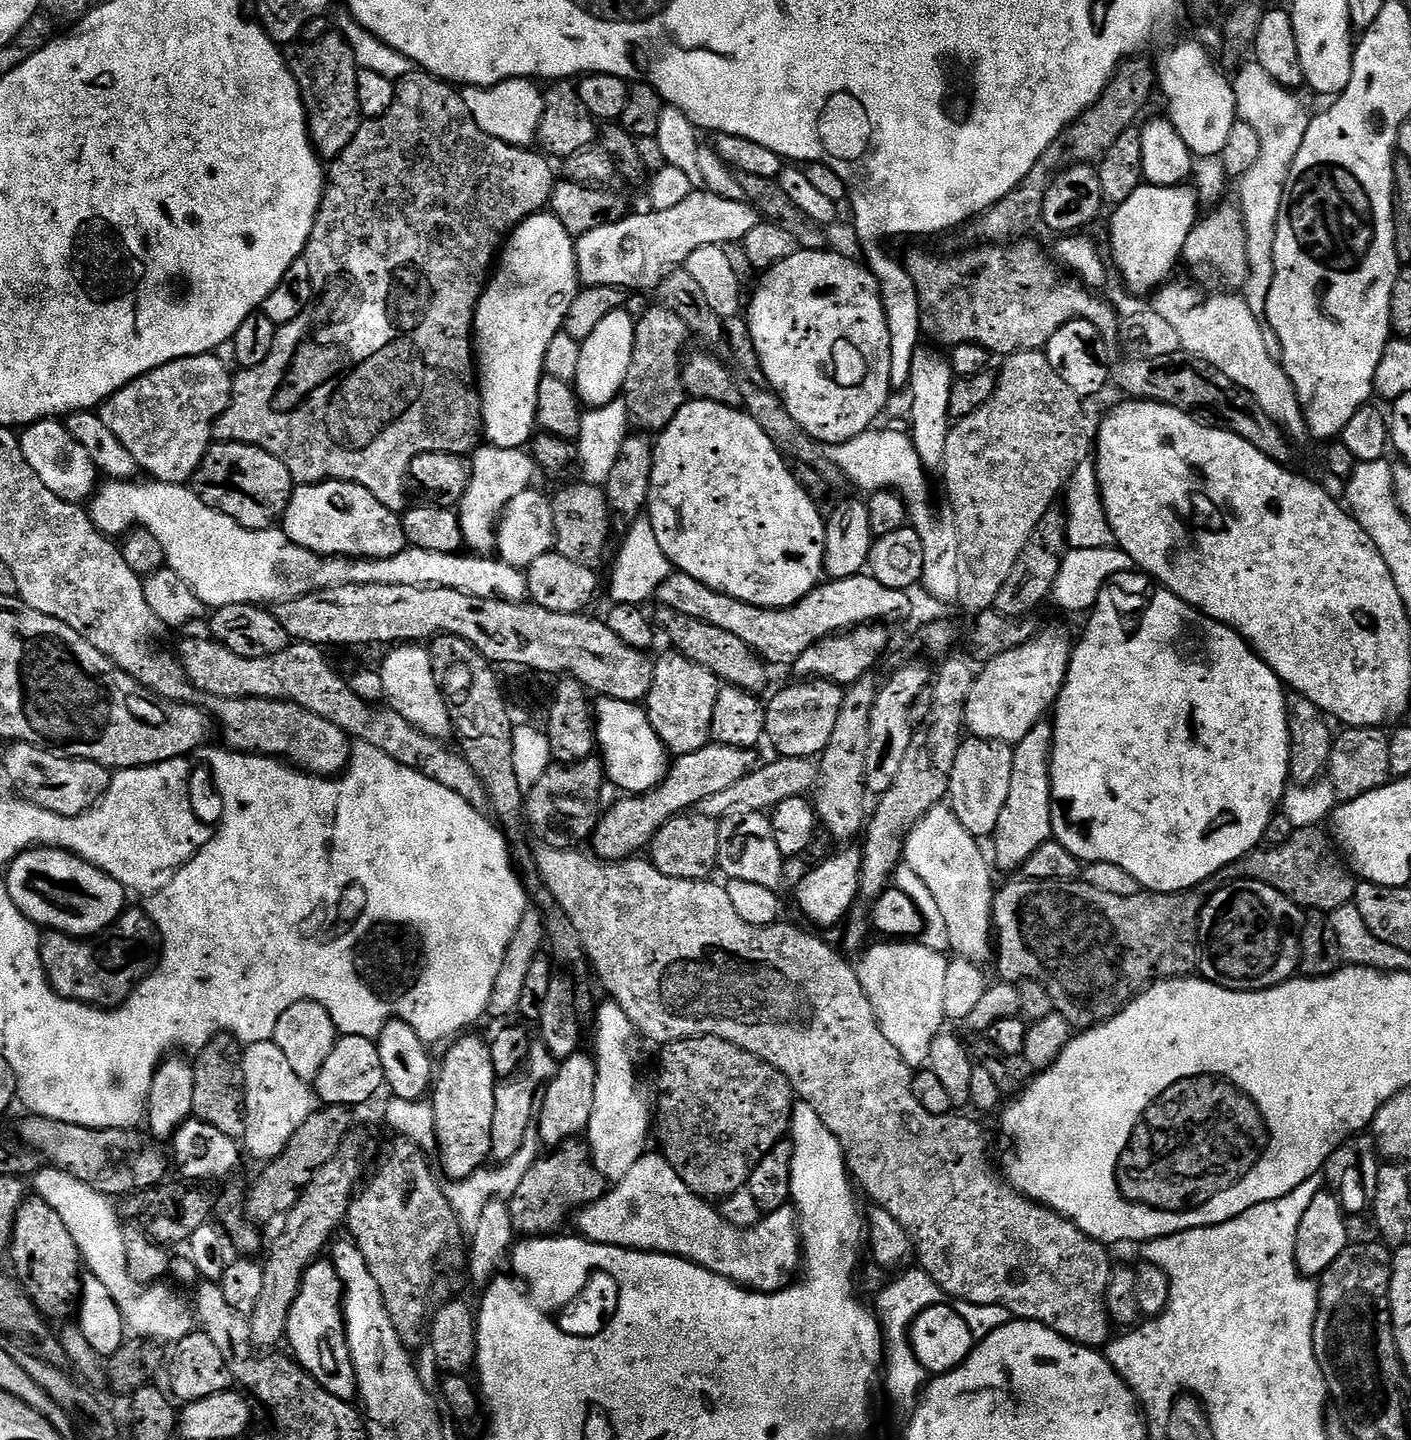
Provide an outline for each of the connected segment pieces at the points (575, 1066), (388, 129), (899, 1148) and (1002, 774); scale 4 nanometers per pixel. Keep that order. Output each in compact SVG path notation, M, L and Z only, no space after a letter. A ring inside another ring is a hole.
M581 1050L570 1054L570 1058L559 1061L556 1075L543 1089L538 1104L540 1142L545 1149L558 1148L566 1141L575 1140L587 1133L590 1110L594 1110L595 1081L596 1057L591 1051Z
M413 70L397 80L394 106L390 106L390 110L378 118L364 120L350 146L346 146L346 150L342 150L342 154L331 161L326 172L324 197L304 248L303 259L308 260L307 271L310 273L310 299L294 322L277 327L274 346L270 354L266 354L266 362L253 368L240 368L235 373L232 401L228 409L216 419L216 425L212 428L213 441L221 444L249 444L266 450L266 454L274 454L274 458L278 458L278 462L290 470L297 485L323 484L326 480L357 484L370 490L370 494L374 494L374 498L378 498L386 510L397 514L409 507L407 484L410 484L411 463L418 455L444 451L464 458L481 447L484 415L478 369L474 363L476 307L488 286L498 253L508 237L526 218L549 207L552 188L558 183L557 177L552 177L549 157L534 151L531 147L508 145L483 131L470 114L461 93L437 76L431 76L423 70Z
M540 842L534 848L536 857L536 869L540 872L540 883L550 890L550 894L556 899L556 907L563 910L566 918L578 930L580 945L584 948L587 963L592 963L600 984L609 992L611 999L630 1018L630 1022L636 1028L641 1037L653 1040L656 1046L673 1044L679 1040L689 1040L695 1036L717 1036L726 1042L734 1042L742 1050L754 1054L759 1060L765 1060L770 1066L774 1066L792 1083L792 1091L803 1103L810 1105L814 1114L834 1134L834 1138L844 1152L844 1160L848 1164L849 1173L858 1185L859 1191L864 1192L873 1201L875 1207L886 1211L891 1217L898 1220L911 1240L914 1256L920 1260L919 1267L924 1269L934 1282L953 1301L964 1301L970 1304L982 1306L1005 1307L1011 1315L1018 1320L1033 1320L1058 1334L1062 1334L1075 1344L1085 1344L1088 1348L1103 1349L1109 1343L1114 1325L1108 1318L1106 1306L1106 1286L1110 1282L1110 1274L1114 1267L1114 1261L1108 1257L1109 1249L1099 1240L1090 1238L1073 1220L1068 1220L1052 1208L1045 1208L1043 1204L1025 1196L1023 1192L1007 1183L1003 1175L1000 1176L992 1169L988 1161L988 1140L984 1132L968 1116L935 1116L914 1098L912 1089L913 1069L894 1050L893 1044L888 1041L886 1034L882 1034L878 1018L874 1014L874 1006L870 998L866 998L866 990L856 977L855 967L847 964L830 945L792 924L777 922L770 926L750 926L750 922L742 922L734 911L730 902L730 894L723 883L715 884L715 879L687 880L686 878L666 878L652 865L651 859L629 858L623 862L605 862L595 855L584 850L565 850L555 848L549 844Z
M969 735L961 739L958 758L954 758L954 770L950 774L947 799L961 826L977 838L991 837L998 826L998 814L1006 806L1006 794L1010 794L1010 770L1014 767L1013 745L983 740Z

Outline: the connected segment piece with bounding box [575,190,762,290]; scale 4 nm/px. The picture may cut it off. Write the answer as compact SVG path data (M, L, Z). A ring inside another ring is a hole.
M694 190L686 198L686 202L678 202L671 210L644 210L641 216L625 215L624 219L610 226L598 226L598 230L590 230L586 234L575 237L576 242L576 274L581 285L614 286L631 290L631 288L648 288L655 290L663 280L681 266L687 265L690 254L694 250L702 250L702 246L732 246L732 243L743 242L756 226L762 223L762 217L744 200L731 200L715 196L707 190Z

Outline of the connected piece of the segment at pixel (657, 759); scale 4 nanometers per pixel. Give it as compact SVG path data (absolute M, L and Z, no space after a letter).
M597 699L594 704L596 718L596 743L602 753L604 770L607 779L616 788L621 788L621 793L642 796L645 792L654 790L668 774L669 765L664 764L666 749L664 743L654 734L654 726L650 726L650 718L647 711L639 703L631 704L621 700Z

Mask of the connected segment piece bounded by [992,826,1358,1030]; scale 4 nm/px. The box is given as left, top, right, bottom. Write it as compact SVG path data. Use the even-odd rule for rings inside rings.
M1323 827L1297 828L1286 838L1286 842L1273 844L1271 846L1261 846L1255 852L1249 852L1242 860L1235 860L1230 866L1218 870L1210 880L1202 882L1197 888L1191 888L1185 892L1150 892L1141 890L1130 898L1117 898L1114 894L1106 894L1102 890L1094 890L1094 886L1085 884L1080 880L1025 880L1017 878L1013 884L1008 884L1004 889L997 891L992 905L992 914L994 917L994 961L996 968L1000 971L999 979L1004 982L1023 982L1025 980L1038 980L1041 986L1050 994L1055 1015L1066 1018L1066 1022L1071 1024L1073 1029L1087 1030L1096 1027L1097 1024L1103 1024L1112 1016L1117 1016L1125 1008L1134 994L1154 984L1158 980L1179 980L1188 978L1197 971L1198 968L1198 933L1200 930L1200 915L1206 906L1208 897L1213 892L1218 891L1225 884L1232 884L1235 880L1257 880L1282 894L1287 900L1293 900L1302 910L1311 910L1330 914L1342 906L1353 903L1356 899L1357 877L1354 875L1351 867L1346 863L1345 857L1338 851L1335 843L1330 839L1329 833Z

